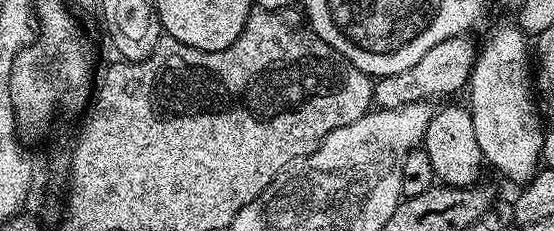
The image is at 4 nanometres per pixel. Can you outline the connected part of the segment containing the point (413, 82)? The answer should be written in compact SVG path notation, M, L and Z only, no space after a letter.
M469 34L443 38L436 46L431 46L411 70L402 70L400 74L387 74L373 85L373 104L377 108L402 108L408 104L420 104L432 101L432 96L449 96L466 87L469 75L473 72L473 63L477 60L478 45L473 45L474 37Z

